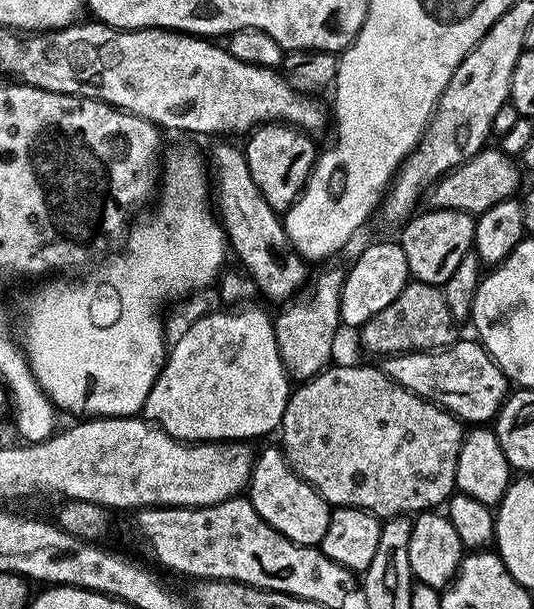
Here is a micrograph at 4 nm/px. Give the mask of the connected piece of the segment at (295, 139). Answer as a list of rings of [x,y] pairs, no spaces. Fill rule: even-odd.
[[[264,124],[262,128],[250,133],[248,140],[251,141],[245,144],[245,155],[249,162],[249,174],[253,174],[253,182],[257,182],[257,190],[261,190],[265,202],[269,202],[275,212],[286,214],[299,201],[300,194],[305,190],[315,169],[315,162],[321,155],[320,149],[315,149],[315,144],[311,141],[314,139],[308,133],[292,128],[289,124]]]

